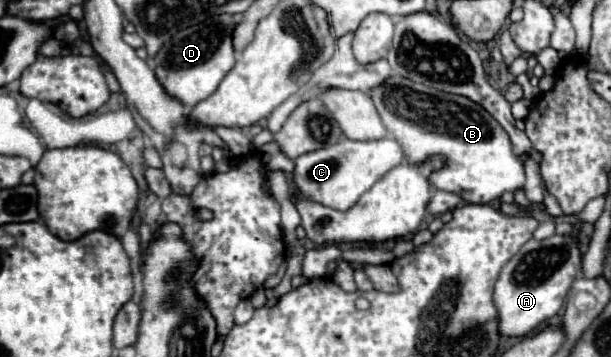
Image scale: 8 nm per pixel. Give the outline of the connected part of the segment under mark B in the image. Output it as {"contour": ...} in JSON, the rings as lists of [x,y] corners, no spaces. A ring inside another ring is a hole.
{"contour":[[[391,76],[383,86],[371,90],[373,102],[387,132],[403,146],[411,164],[423,162],[429,154],[445,154],[449,166],[433,172],[431,184],[437,190],[457,192],[471,204],[489,204],[505,192],[517,192],[525,186],[527,156],[517,156],[507,132],[469,98],[431,90],[403,76]]]}

